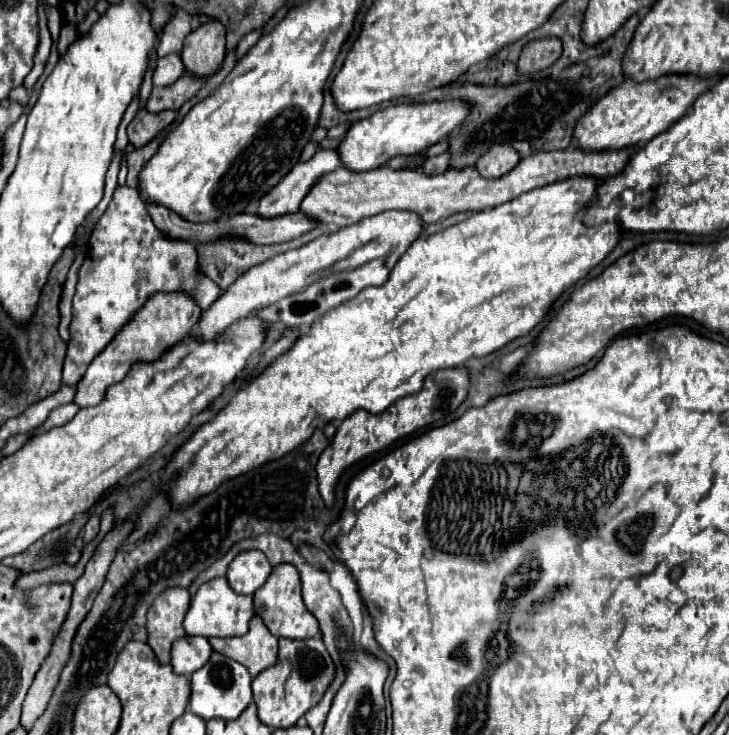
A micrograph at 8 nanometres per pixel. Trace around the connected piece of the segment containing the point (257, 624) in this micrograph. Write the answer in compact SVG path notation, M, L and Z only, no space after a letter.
M261 616L251 620L249 632L239 638L211 638L213 650L243 664L251 676L277 662L277 638L267 630Z

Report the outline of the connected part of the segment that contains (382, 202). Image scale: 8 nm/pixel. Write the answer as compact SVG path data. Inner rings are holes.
M567 148L555 154L533 154L531 158L519 160L519 164L497 180L485 180L479 176L475 168L471 170L449 170L439 176L423 176L419 170L391 170L387 166L371 172L351 172L347 168L337 168L325 176L321 176L307 196L301 202L301 212L309 218L315 218L321 224L335 224L339 228L357 224L359 220L367 216L377 216L387 210L407 210L415 212L421 222L437 222L441 218L447 218L455 212L467 212L467 210L487 210L495 208L499 204L505 204L523 192L561 182L573 176L591 176L591 178L603 178L603 176L617 176L621 174L623 166L629 162L635 148L619 150L619 152L591 152L585 154L577 148Z

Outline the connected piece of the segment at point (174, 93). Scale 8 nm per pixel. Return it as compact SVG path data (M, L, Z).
M183 74L175 84L165 86L165 88L153 88L149 100L147 100L147 108L151 112L163 112L163 110L179 110L183 106L183 102L191 100L199 88L203 86L201 78L193 78L191 74Z

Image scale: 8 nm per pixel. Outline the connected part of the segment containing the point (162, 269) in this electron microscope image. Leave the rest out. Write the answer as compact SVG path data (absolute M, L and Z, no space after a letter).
M121 186L115 190L113 200L105 214L97 220L95 230L89 238L89 252L79 268L77 274L77 292L73 296L73 320L69 326L71 340L63 364L63 386L75 386L91 360L115 338L115 334L133 318L133 314L157 292L185 292L189 294L201 310L207 310L221 294L219 286L211 282L205 274L201 274L197 264L197 252L195 246L187 246L187 242L169 242L169 238L163 238L163 232L155 228L143 200L139 198L139 192L129 186Z

